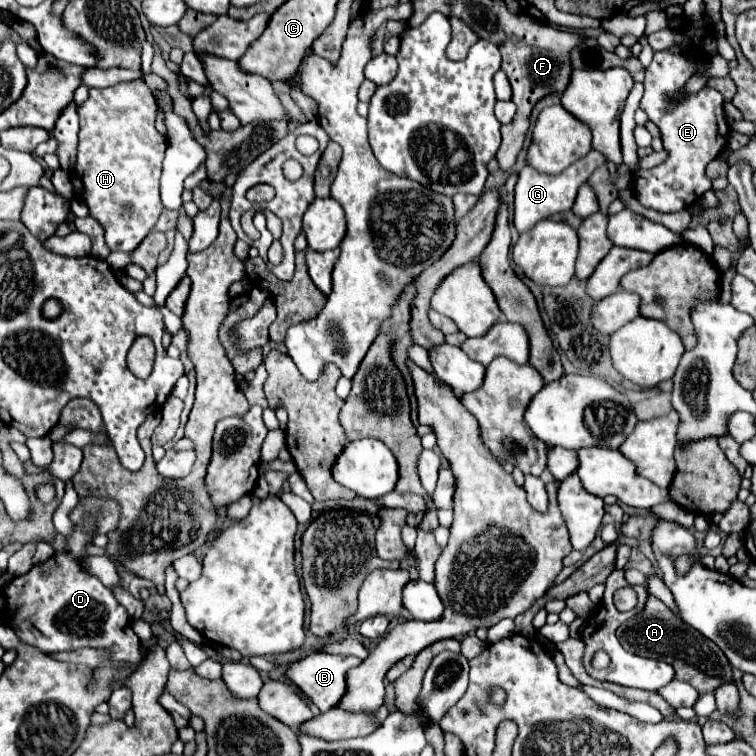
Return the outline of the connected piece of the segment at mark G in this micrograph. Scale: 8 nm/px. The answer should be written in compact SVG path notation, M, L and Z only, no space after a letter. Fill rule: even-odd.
M588 152L584 158L580 158L578 162L574 162L572 166L568 166L564 172L556 174L556 176L550 176L550 174L540 174L536 172L534 168L524 168L520 174L518 174L518 182L516 182L516 190L514 190L514 226L518 232L526 232L528 228L532 228L536 222L540 222L542 218L548 218L550 214L556 214L556 212L564 212L564 210L570 210L574 200L576 200L576 194L578 194L578 188L590 178L590 174L596 170L596 168L605 166L607 167L610 176L613 176L614 187L620 190L631 189L633 184L632 173L627 173L623 176L617 174L617 167L614 164L608 164L604 160L602 154L598 152Z

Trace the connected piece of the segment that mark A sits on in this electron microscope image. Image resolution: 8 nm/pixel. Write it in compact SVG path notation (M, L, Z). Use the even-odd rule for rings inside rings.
M648 592L648 600L646 600L644 610L640 614L632 616L630 620L626 620L616 630L616 636L628 652L638 654L638 656L646 656L646 658L666 660L668 664L672 664L674 670L676 670L674 678L682 680L682 682L688 682L700 694L714 694L722 684L732 682L732 666L730 666L728 658L724 656L724 652L712 640L698 634L698 630L694 630L694 628L686 626L684 622L680 622L650 592Z

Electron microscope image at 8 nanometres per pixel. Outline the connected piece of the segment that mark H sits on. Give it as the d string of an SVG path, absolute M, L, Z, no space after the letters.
M140 78L132 82L120 82L110 88L90 88L88 100L78 106L80 116L80 142L78 142L78 158L72 174L72 186L76 196L86 202L90 216L100 222L106 232L108 248L112 252L132 254L140 242L154 228L162 204L160 204L160 188L158 180L162 174L162 160L166 150L166 138L156 130L156 100Z

